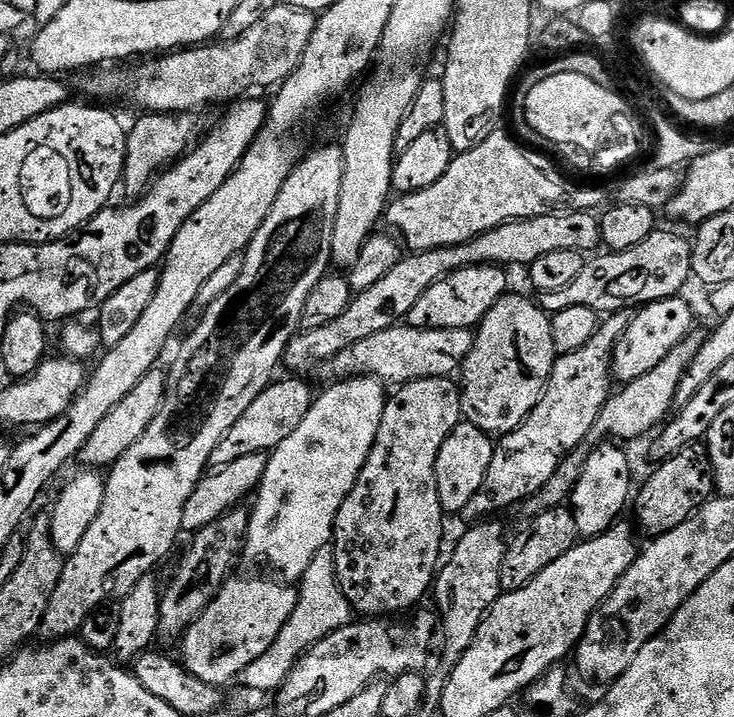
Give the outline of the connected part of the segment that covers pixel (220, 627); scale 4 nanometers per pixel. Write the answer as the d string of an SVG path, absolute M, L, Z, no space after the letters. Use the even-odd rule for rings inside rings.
M260 576L236 579L229 579L214 598L214 602L206 606L198 622L194 622L194 626L190 626L182 638L184 667L191 676L202 678L202 682L207 684L225 686L231 680L233 683L240 672L250 666L250 662L262 658L262 654L270 650L282 626L286 626L290 614L294 614L298 595L295 587L279 579L263 580Z

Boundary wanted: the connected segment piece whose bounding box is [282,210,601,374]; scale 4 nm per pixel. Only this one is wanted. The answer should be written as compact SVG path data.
M548 210L542 216L511 220L494 230L486 230L464 244L401 255L390 274L378 278L370 290L362 290L353 295L350 306L346 306L346 314L334 318L334 322L329 322L326 326L310 328L293 336L284 351L283 367L288 367L292 374L304 374L300 372L307 368L319 369L321 364L342 350L354 346L354 342L362 342L362 338L370 338L370 334L382 334L382 330L397 327L410 314L410 310L414 310L418 298L422 298L430 286L463 268L476 268L479 264L531 266L538 258L542 258L542 254L550 254L554 250L595 253L601 247L599 219L592 212L564 211Z

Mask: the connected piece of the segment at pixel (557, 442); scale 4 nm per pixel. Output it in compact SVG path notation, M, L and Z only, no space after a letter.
M627 311L611 313L582 350L557 356L538 406L534 406L532 413L514 431L495 441L490 470L486 470L478 494L466 502L463 519L484 522L503 508L512 508L524 499L525 503L554 478L554 470L558 470L560 463L577 451L584 439L587 441L591 437L594 422L598 422L598 414L602 414L614 388L612 351L618 338L622 338L629 319Z

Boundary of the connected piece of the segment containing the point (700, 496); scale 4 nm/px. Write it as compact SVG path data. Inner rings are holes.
M703 443L691 444L690 446L686 446L686 450L682 450L678 454L674 454L668 460L661 460L659 463L655 465L656 469L653 470L652 473L648 476L648 481L645 482L644 485L639 485L638 491L634 496L634 508L636 504L636 520L635 523L638 525L640 523L640 528L644 532L652 532L651 535L653 537L663 536L665 532L669 532L670 530L674 530L678 526L682 526L682 522L686 522L689 518L696 513L697 508L704 507L705 504L708 503L709 500L713 499L714 496L714 477L712 475L712 459L710 458L710 454L708 453L707 447Z

